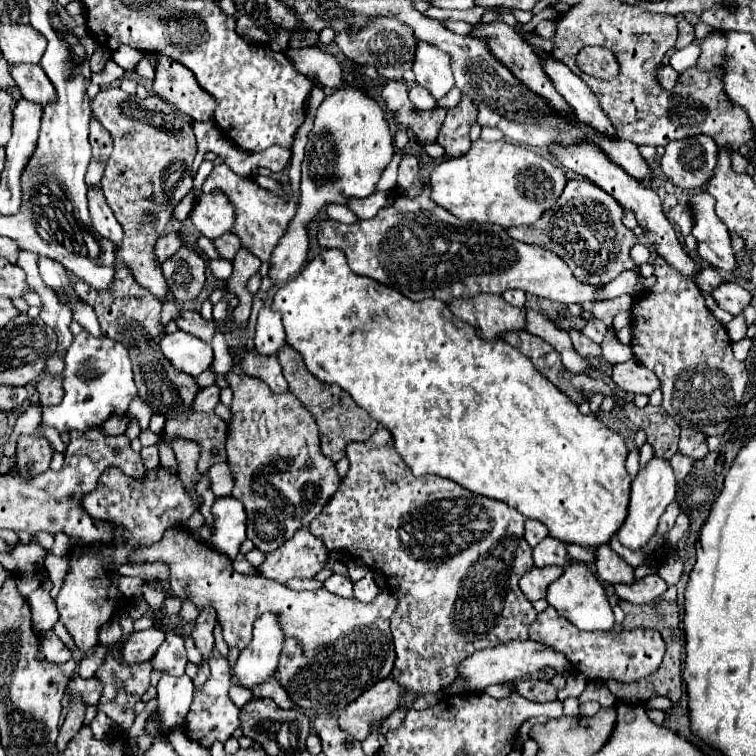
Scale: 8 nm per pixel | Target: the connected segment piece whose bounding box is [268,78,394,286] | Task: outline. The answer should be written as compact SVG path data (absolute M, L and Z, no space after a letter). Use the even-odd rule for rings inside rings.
M354 78L354 84L344 84L324 98L320 104L312 134L308 136L306 156L302 162L300 206L290 222L288 232L282 236L272 252L268 278L272 286L282 286L294 278L308 258L306 224L316 216L324 204L346 204L348 196L366 198L374 192L382 170L394 156L394 140L386 112L368 94L368 86Z

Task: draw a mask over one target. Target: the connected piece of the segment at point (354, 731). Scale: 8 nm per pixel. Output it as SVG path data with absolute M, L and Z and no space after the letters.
M392 678L376 682L370 690L366 690L362 696L350 702L346 710L340 712L340 728L362 742L366 736L370 736L374 722L384 720L400 706L402 694L402 686Z

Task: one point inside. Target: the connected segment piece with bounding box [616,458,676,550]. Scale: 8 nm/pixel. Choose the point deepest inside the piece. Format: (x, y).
(654, 488)

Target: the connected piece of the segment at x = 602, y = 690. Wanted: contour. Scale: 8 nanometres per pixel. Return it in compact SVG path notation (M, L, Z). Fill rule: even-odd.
M588 682L586 684L586 690L580 694L578 700L580 702L596 700L602 706L614 706L614 702L616 702L616 698L610 694L610 690L608 690L608 686L604 682Z

